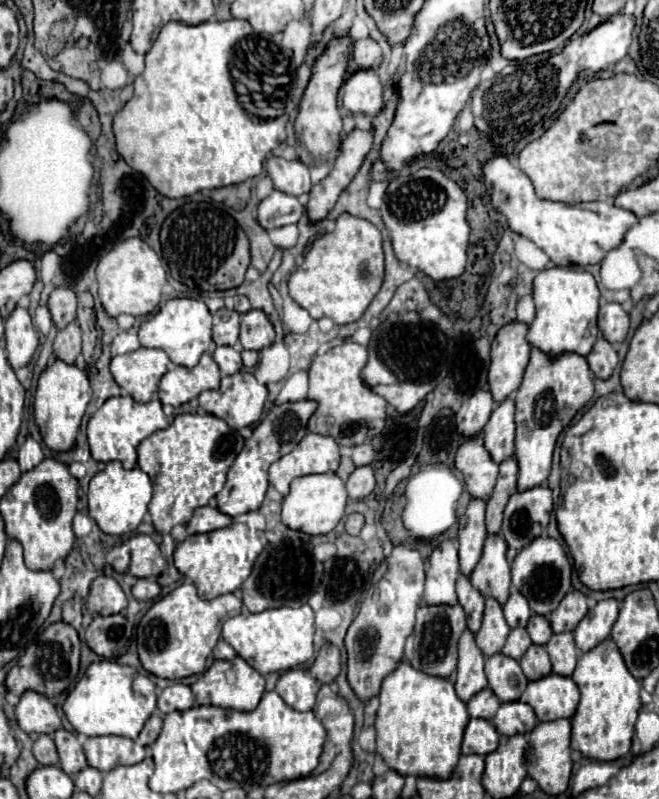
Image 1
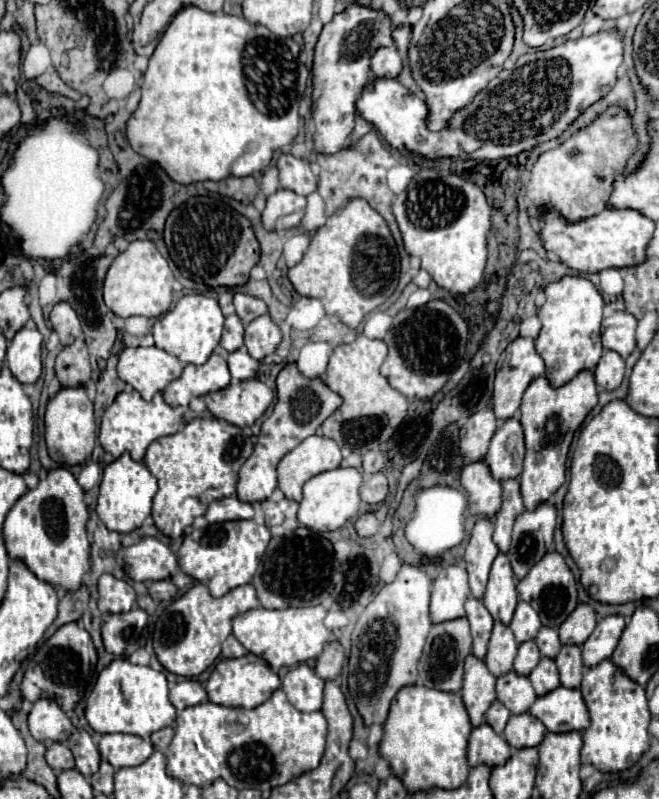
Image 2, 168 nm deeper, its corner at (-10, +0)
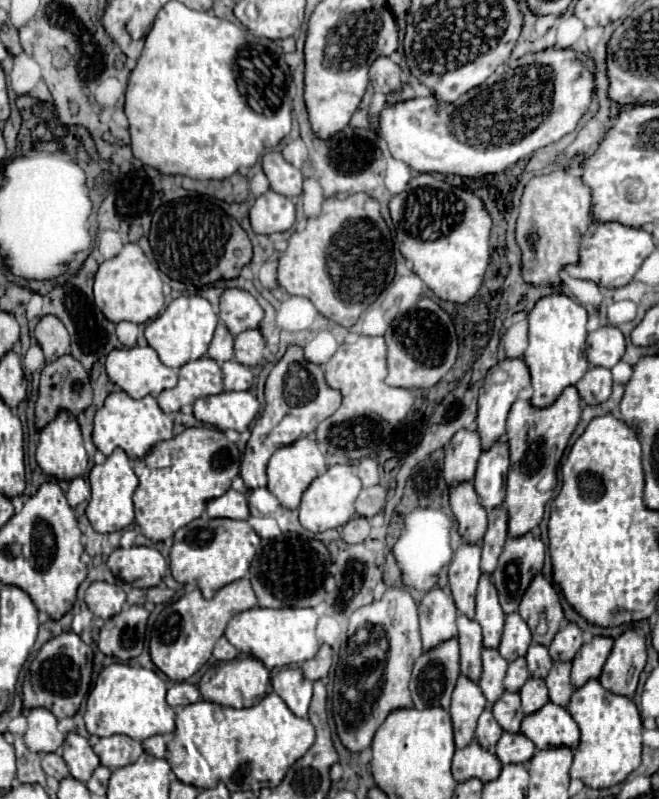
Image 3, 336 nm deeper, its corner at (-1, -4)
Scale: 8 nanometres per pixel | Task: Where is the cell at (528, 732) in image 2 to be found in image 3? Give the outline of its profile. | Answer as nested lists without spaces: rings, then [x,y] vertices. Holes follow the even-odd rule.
[[[504,732],[498,744],[494,746],[494,754],[502,764],[524,764],[534,756],[536,746],[522,734]]]

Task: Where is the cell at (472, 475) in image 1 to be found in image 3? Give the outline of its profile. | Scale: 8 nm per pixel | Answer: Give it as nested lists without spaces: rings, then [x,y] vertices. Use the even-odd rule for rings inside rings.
[[[472,482],[456,484],[450,490],[450,508],[458,522],[458,532],[462,540],[478,544],[486,532],[488,520],[486,520],[486,510],[478,502],[478,494]]]

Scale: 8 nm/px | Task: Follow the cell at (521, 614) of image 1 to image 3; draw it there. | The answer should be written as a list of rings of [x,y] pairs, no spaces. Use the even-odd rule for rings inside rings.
[[[514,612],[514,616],[506,616],[506,624],[504,624],[504,634],[502,634],[502,642],[500,642],[500,656],[508,662],[526,656],[528,646],[532,644],[532,634],[528,624],[518,616],[518,612]]]

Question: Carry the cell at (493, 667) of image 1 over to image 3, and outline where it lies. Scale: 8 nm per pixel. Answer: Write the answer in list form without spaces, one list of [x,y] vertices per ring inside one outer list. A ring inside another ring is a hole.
[[[504,692],[504,696],[492,706],[492,714],[504,732],[510,732],[510,734],[520,732],[520,722],[524,718],[524,710],[522,710],[518,694]]]

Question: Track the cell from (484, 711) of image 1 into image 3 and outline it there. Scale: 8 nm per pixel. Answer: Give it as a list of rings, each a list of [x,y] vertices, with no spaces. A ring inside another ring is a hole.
[[[488,706],[488,708],[482,712],[482,716],[478,718],[476,742],[478,742],[482,748],[490,750],[490,748],[496,746],[496,742],[500,740],[500,736],[502,736],[502,728],[498,728],[498,722],[496,722],[494,716],[492,716],[492,708]]]

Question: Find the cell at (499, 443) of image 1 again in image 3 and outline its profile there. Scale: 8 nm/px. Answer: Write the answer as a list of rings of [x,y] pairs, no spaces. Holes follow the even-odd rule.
[[[498,440],[488,452],[478,460],[478,470],[474,476],[474,488],[480,498],[480,504],[486,510],[492,510],[504,502],[506,492],[506,474],[510,466],[508,442]]]

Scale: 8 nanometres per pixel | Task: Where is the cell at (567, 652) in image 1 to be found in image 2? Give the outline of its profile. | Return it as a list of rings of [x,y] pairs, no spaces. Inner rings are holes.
[[[565,644],[561,646],[555,664],[559,668],[559,676],[561,676],[561,684],[567,688],[579,688],[581,678],[583,678],[583,658],[581,658],[581,646],[575,644]]]

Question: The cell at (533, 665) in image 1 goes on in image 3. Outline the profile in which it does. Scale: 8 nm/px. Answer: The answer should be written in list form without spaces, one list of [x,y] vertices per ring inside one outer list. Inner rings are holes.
[[[528,678],[528,682],[520,688],[520,698],[522,698],[522,708],[526,714],[534,714],[538,708],[548,704],[548,688],[544,680]]]

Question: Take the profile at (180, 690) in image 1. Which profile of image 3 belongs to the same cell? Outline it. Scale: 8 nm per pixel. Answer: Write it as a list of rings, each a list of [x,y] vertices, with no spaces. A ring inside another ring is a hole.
[[[176,682],[170,690],[168,690],[168,704],[170,706],[188,706],[200,700],[200,692],[198,686],[188,684],[188,682]]]

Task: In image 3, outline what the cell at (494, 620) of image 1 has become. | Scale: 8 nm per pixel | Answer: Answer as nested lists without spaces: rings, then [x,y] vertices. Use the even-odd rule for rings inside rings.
[[[484,648],[482,650],[482,664],[484,664],[484,672],[482,672],[482,678],[478,682],[484,698],[488,700],[488,704],[494,704],[502,698],[504,694],[504,674],[506,674],[506,668],[508,668],[508,662],[500,656],[498,650],[490,650],[490,648]]]

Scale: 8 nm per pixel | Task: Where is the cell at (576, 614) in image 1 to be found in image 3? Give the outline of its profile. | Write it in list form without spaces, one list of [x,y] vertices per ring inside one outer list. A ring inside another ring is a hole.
[[[568,624],[548,646],[554,662],[570,662],[582,646],[582,630],[576,624]]]

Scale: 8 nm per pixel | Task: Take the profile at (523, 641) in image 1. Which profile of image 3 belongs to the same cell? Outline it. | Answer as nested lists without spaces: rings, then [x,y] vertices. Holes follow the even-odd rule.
[[[518,658],[518,660],[508,664],[508,672],[506,672],[506,678],[504,678],[504,688],[508,692],[518,692],[528,678],[530,678],[530,674],[528,674],[528,668],[526,668],[526,660]]]

